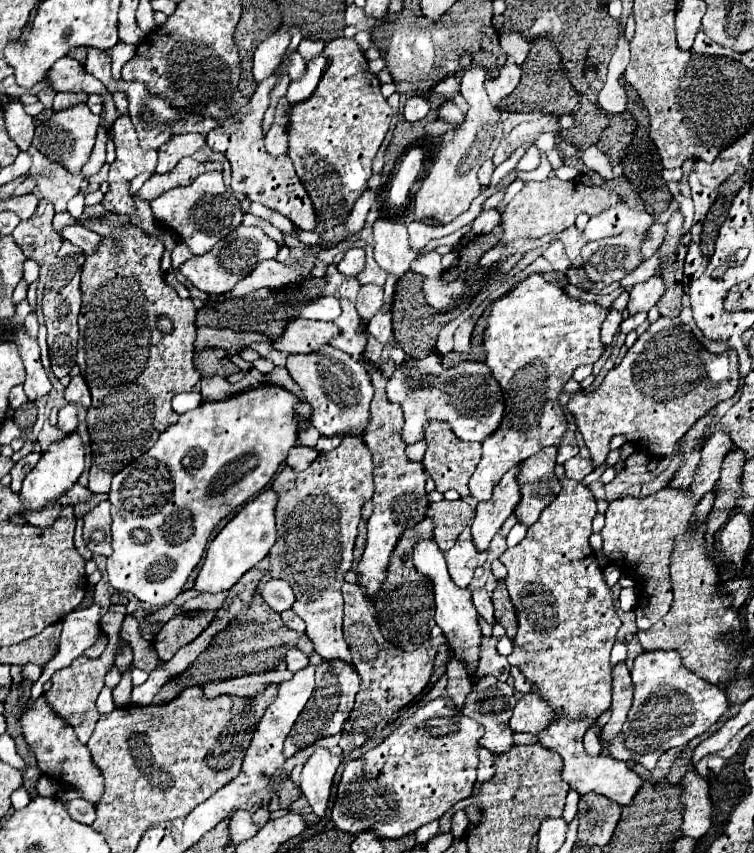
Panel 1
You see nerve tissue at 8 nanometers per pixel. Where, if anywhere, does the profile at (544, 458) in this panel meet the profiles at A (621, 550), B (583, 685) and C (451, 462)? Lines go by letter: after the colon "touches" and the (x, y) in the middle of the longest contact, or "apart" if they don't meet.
A: apart
B: touches (553, 499)
C: apart

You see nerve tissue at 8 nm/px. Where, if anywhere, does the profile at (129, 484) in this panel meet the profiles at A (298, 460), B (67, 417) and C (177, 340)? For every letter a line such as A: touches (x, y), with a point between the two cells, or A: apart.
A: touches (288, 453)
B: apart
C: touches (142, 454)

